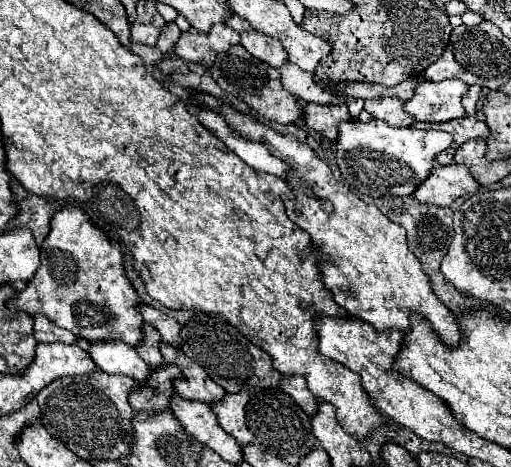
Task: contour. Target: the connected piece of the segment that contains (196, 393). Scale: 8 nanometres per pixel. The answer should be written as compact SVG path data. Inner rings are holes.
M160 341L158 349L162 351L162 355L168 363L176 363L178 369L182 371L182 377L174 379L172 385L174 385L176 393L180 393L184 399L202 401L202 403L216 403L224 397L224 389L220 385L216 385L206 375L206 371L198 363L188 359L180 349L170 347L164 341Z

